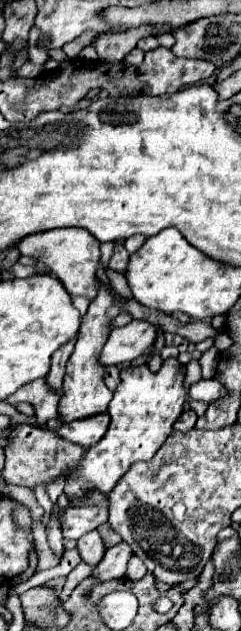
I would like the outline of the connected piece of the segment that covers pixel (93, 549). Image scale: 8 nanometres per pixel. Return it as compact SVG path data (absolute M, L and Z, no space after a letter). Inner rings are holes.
M96 529L92 533L84 533L84 537L78 539L76 547L80 551L80 557L90 565L96 565L104 555L104 543Z

